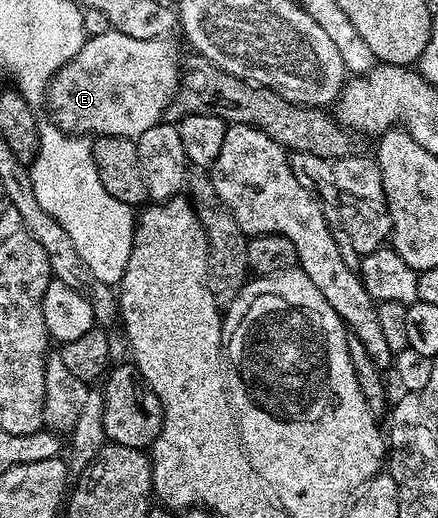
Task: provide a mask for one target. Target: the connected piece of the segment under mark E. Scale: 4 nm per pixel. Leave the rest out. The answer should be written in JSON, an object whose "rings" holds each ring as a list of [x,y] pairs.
{"rings":[[[104,30],[86,39],[85,44],[56,74],[49,79],[43,99],[49,107],[48,119],[59,130],[72,136],[96,138],[99,136],[122,136],[136,140],[151,126],[162,123],[169,103],[177,94],[183,75],[183,56],[177,44],[169,36],[155,38],[131,38],[131,34]]]}

